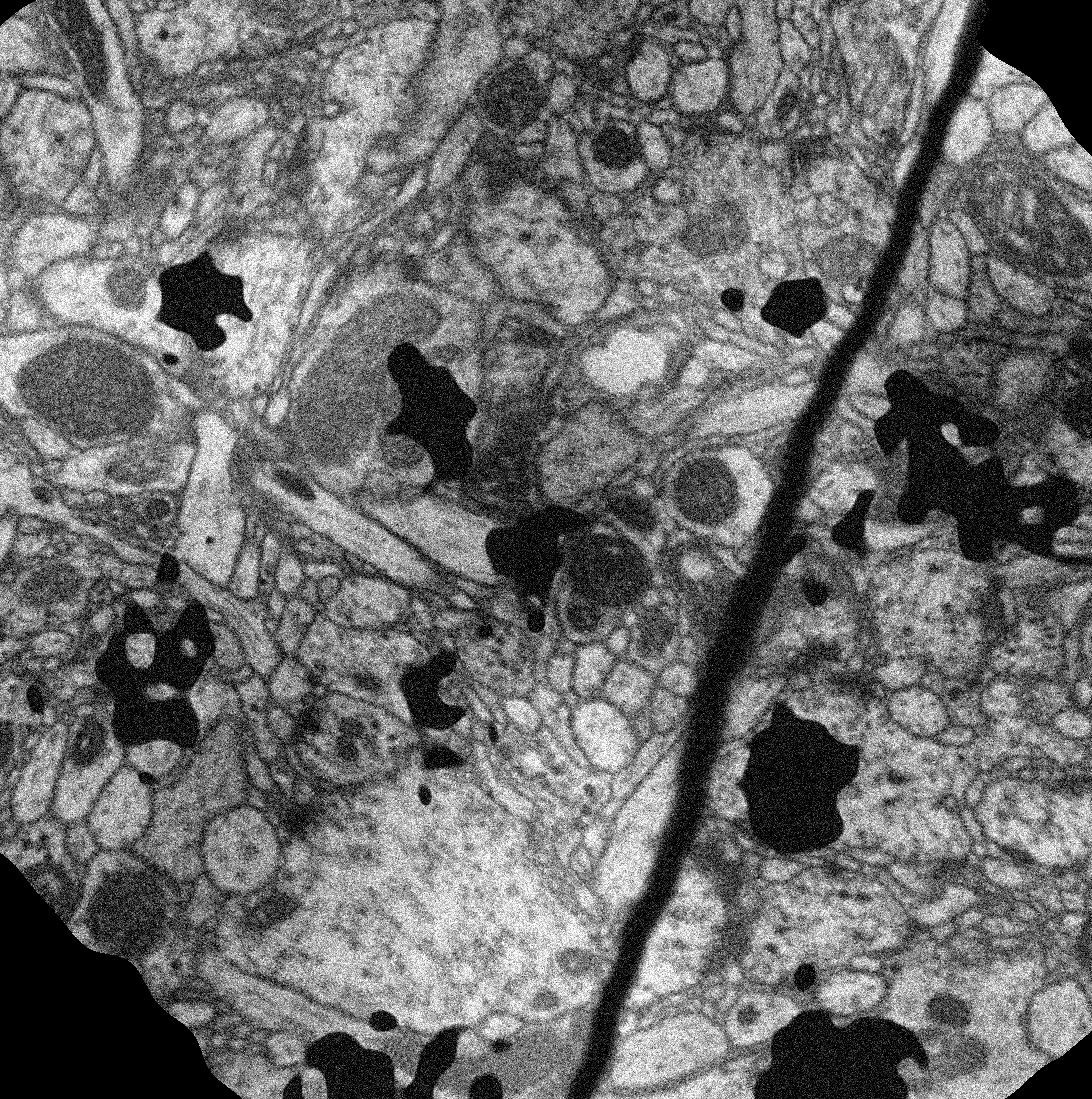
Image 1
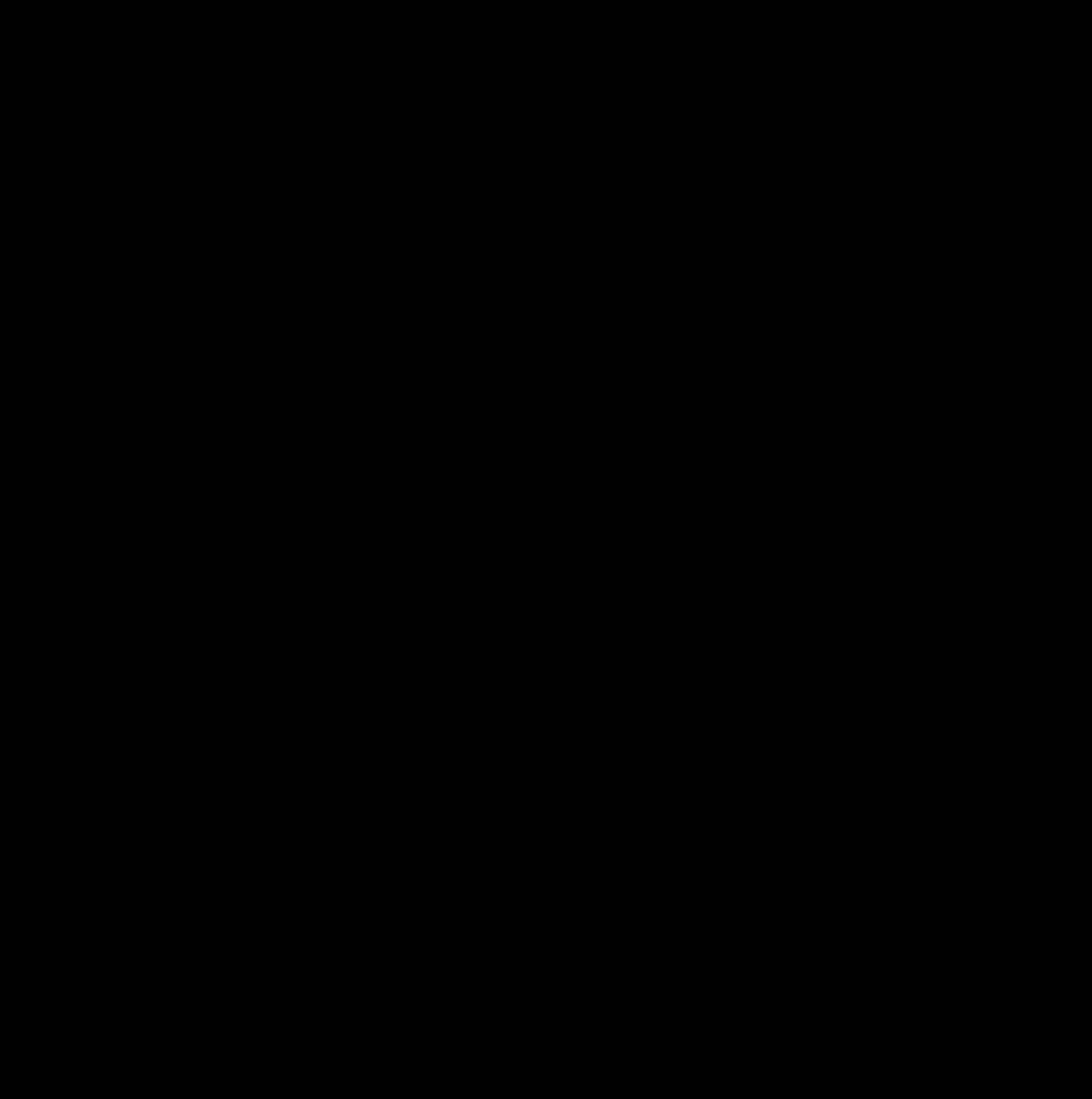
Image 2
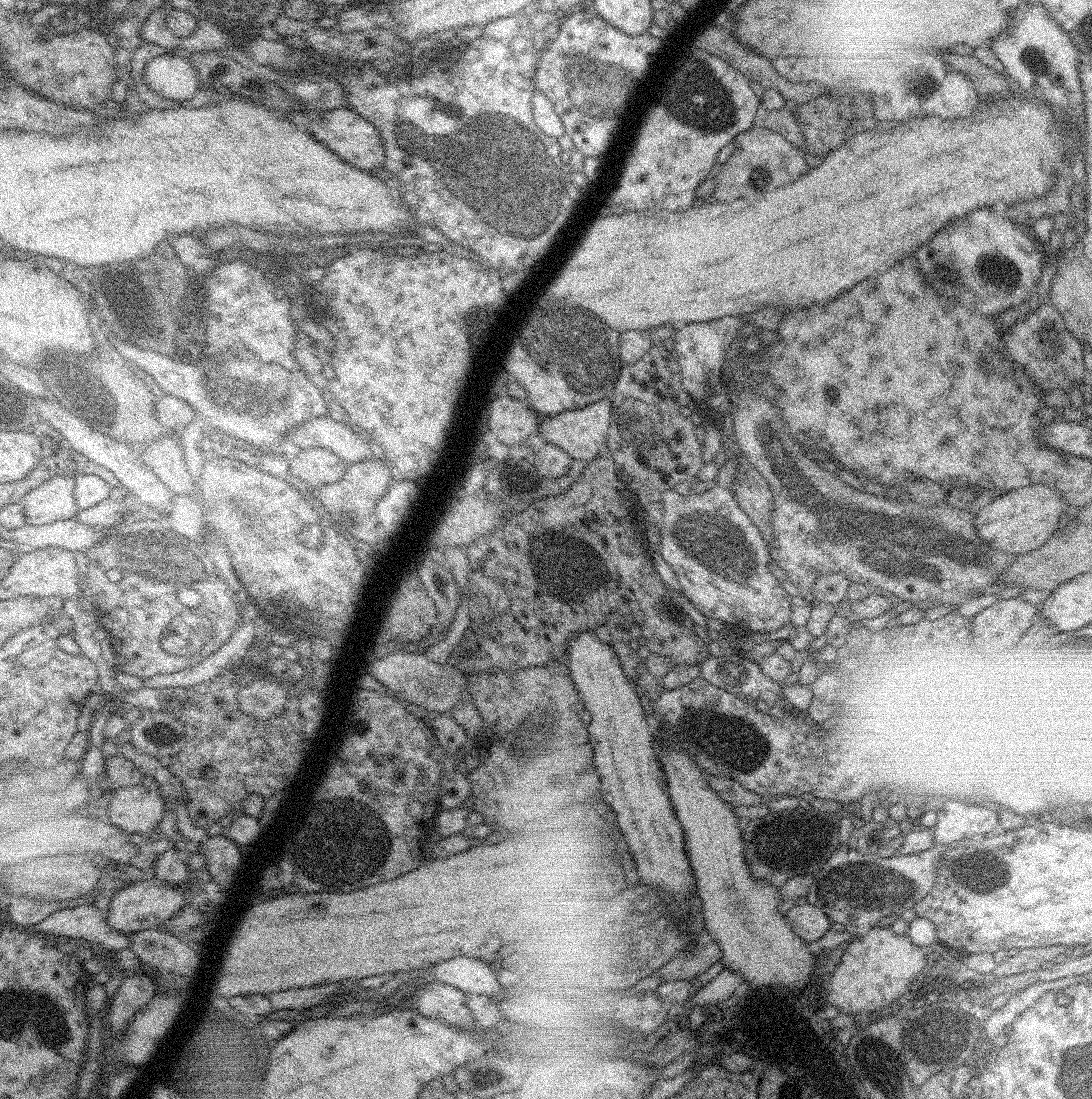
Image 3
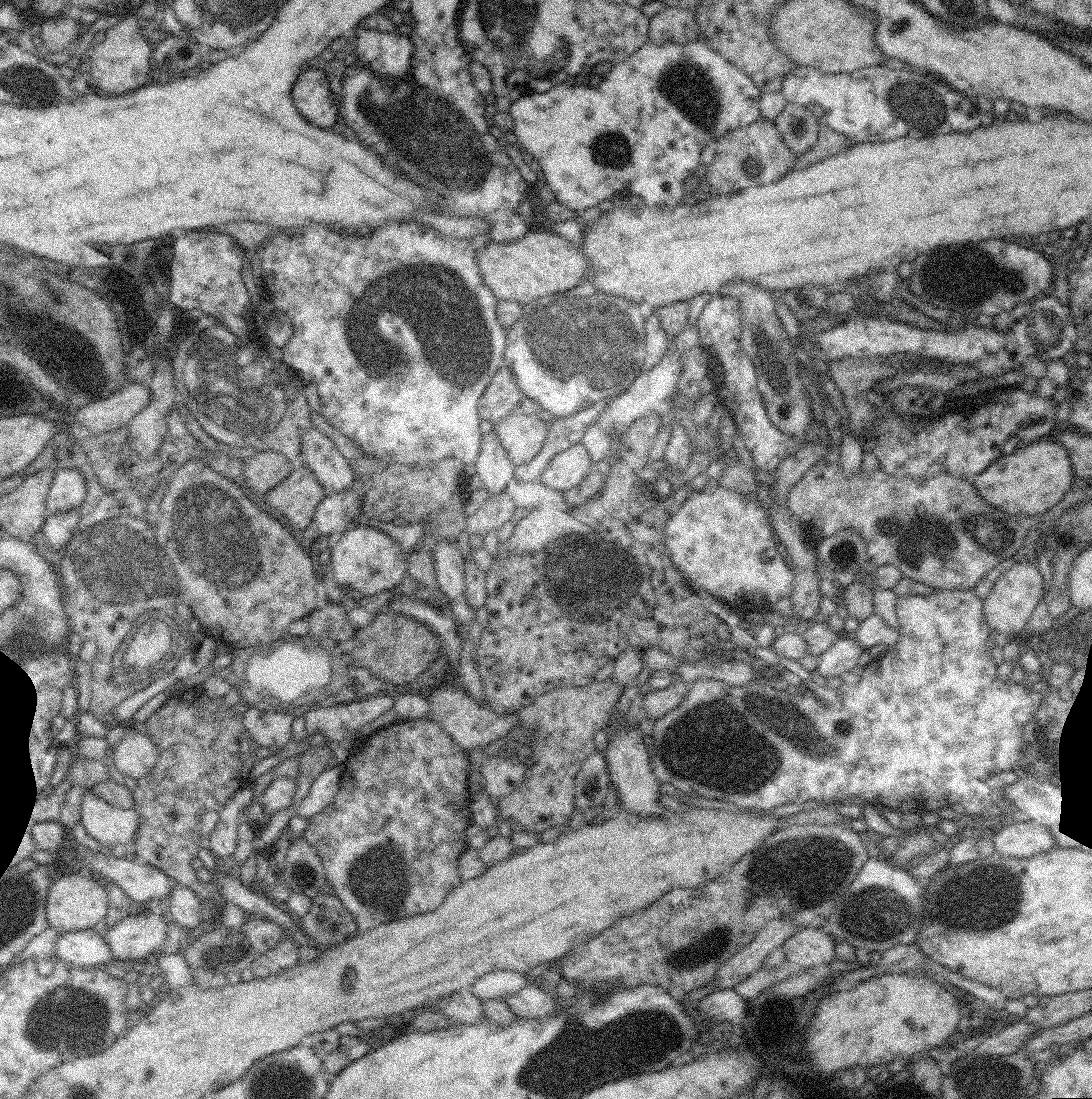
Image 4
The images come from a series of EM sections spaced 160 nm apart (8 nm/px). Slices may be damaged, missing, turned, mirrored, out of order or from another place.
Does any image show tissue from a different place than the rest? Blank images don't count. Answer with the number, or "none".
none

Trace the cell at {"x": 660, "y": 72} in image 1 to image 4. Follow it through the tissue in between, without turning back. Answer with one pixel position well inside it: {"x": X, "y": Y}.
{"x": 134, "y": 938}

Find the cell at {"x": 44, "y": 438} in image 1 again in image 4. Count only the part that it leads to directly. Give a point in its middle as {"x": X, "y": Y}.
{"x": 808, "y": 947}

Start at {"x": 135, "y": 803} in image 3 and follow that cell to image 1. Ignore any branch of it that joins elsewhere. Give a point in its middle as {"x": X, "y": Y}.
{"x": 700, "y": 89}

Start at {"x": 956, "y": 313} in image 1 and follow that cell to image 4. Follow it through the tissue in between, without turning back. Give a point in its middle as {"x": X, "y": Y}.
{"x": 68, "y": 492}

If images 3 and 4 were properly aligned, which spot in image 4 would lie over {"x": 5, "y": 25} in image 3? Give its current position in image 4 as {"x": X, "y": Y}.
{"x": 50, "y": 18}

